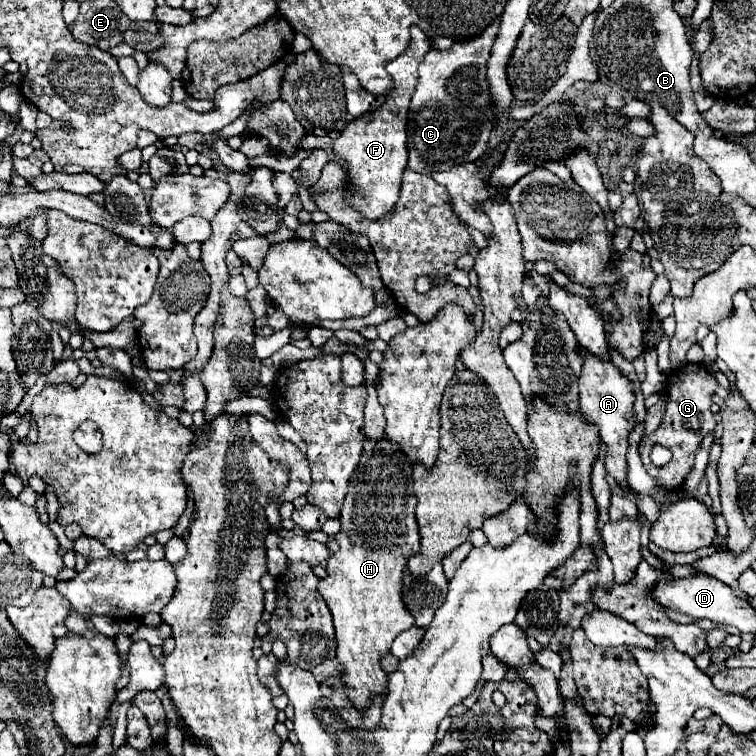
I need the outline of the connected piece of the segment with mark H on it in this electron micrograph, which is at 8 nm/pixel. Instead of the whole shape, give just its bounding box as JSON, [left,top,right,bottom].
[317,441,421,713]

